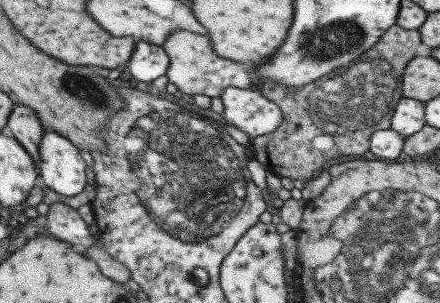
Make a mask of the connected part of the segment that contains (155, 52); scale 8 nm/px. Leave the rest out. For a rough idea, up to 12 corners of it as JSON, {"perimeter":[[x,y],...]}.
{"perimeter":[[139,41],[129,62],[131,74],[149,84],[167,76],[166,48]]}

